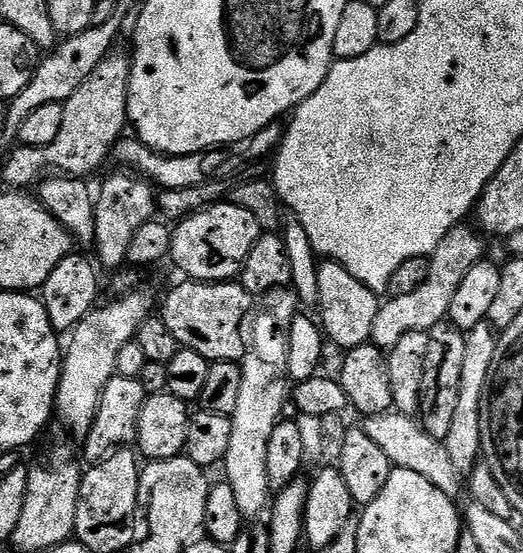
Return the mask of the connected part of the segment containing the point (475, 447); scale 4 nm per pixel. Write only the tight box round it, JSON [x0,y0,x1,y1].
[443,322,498,476]

